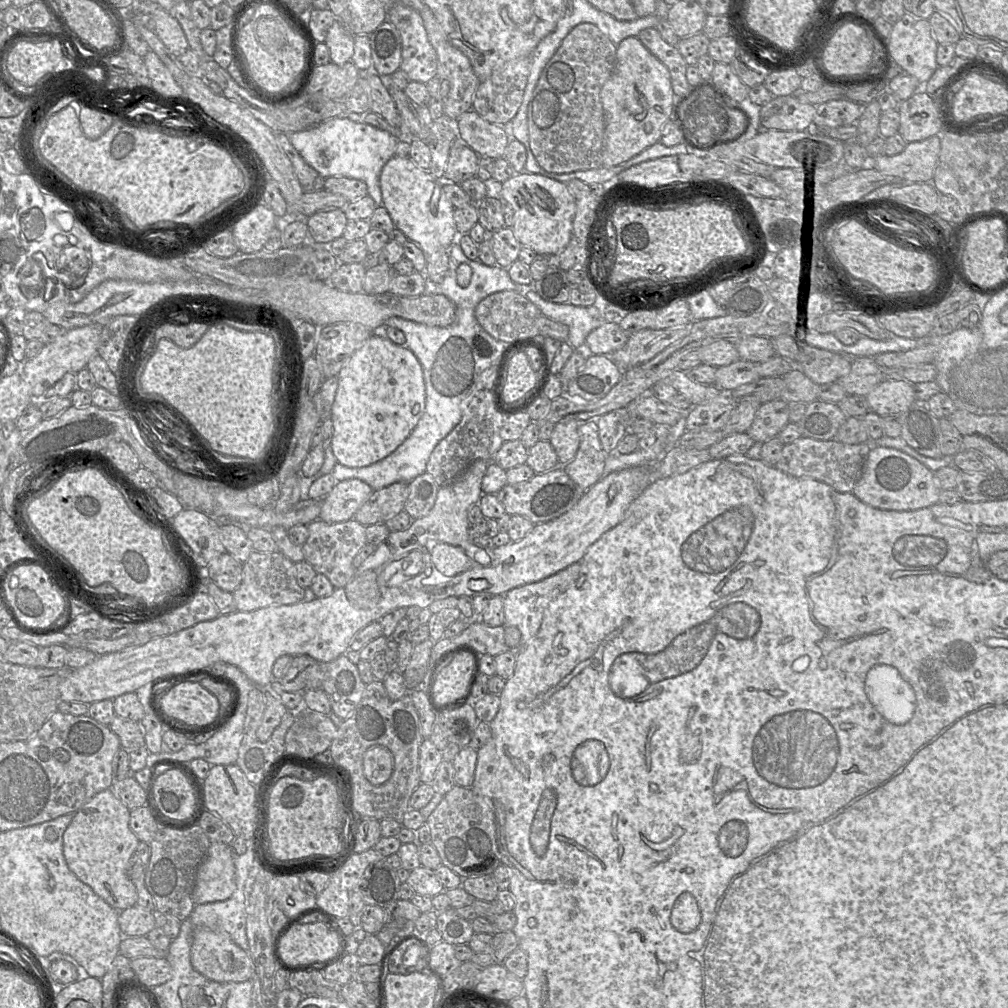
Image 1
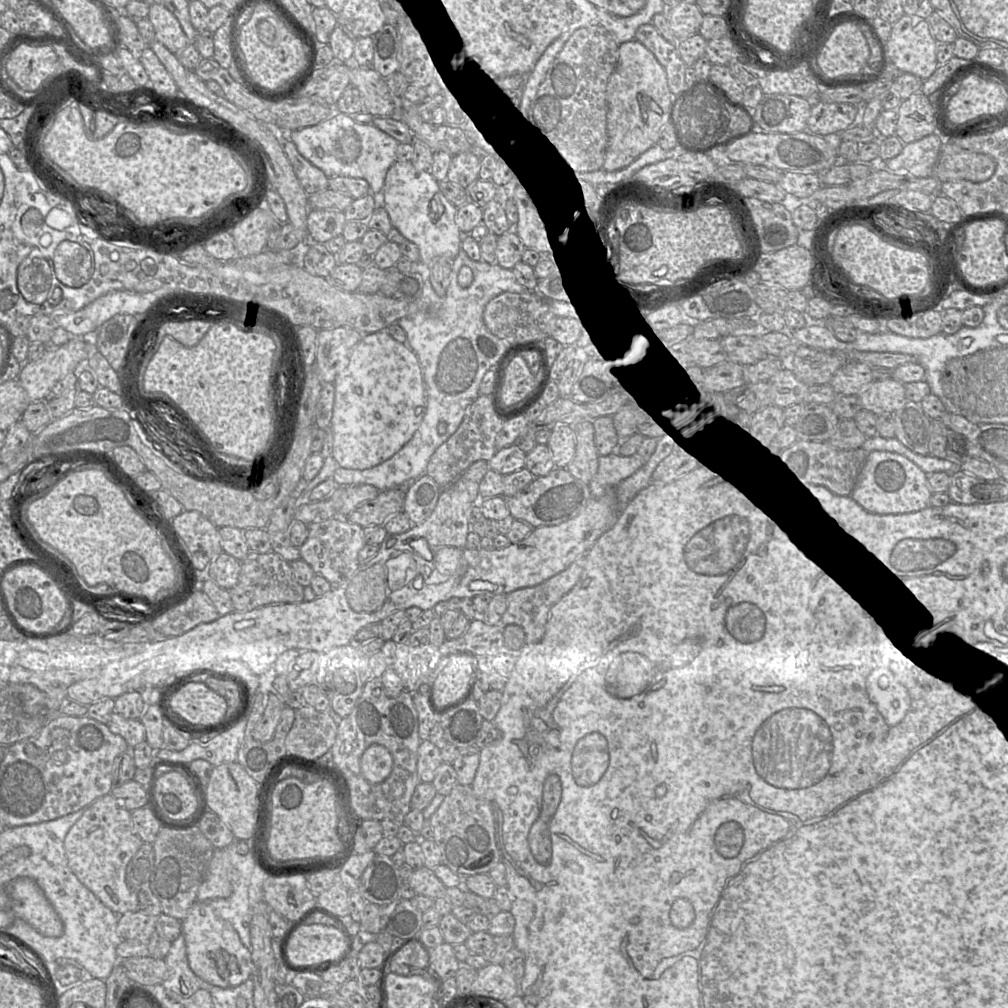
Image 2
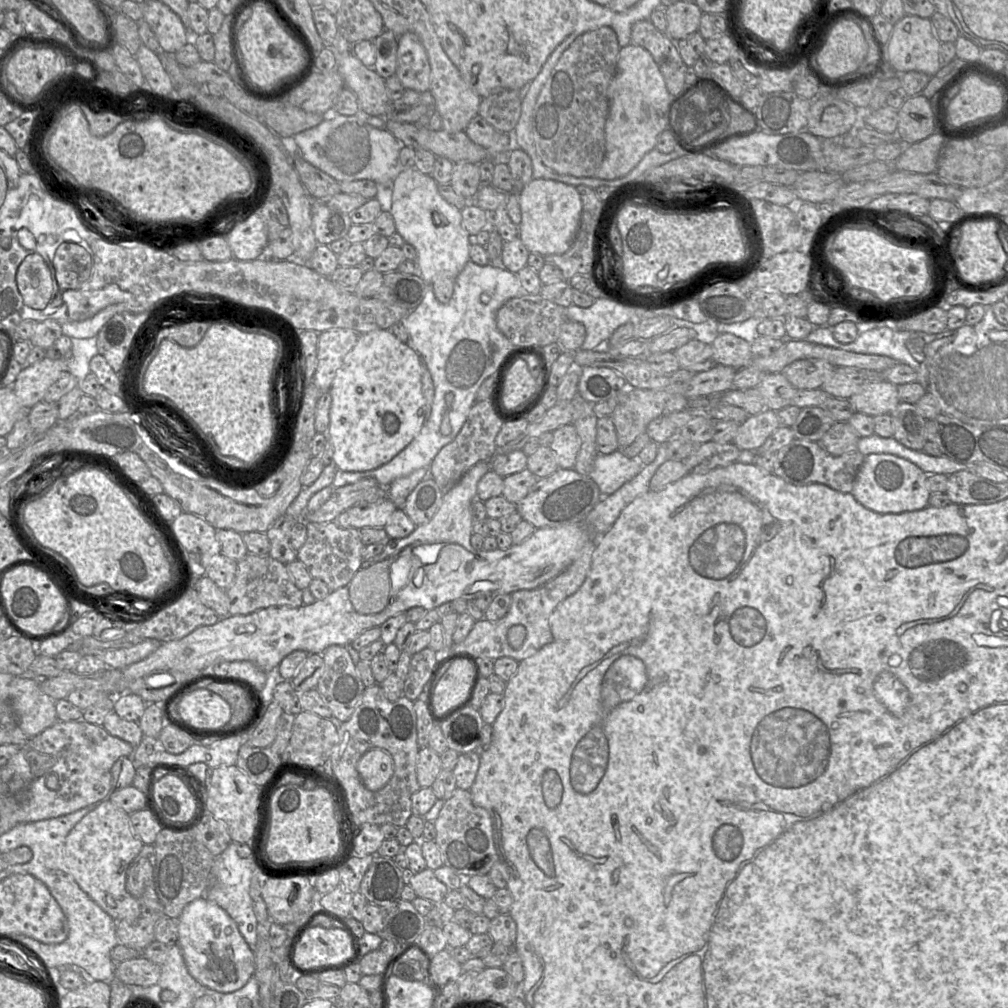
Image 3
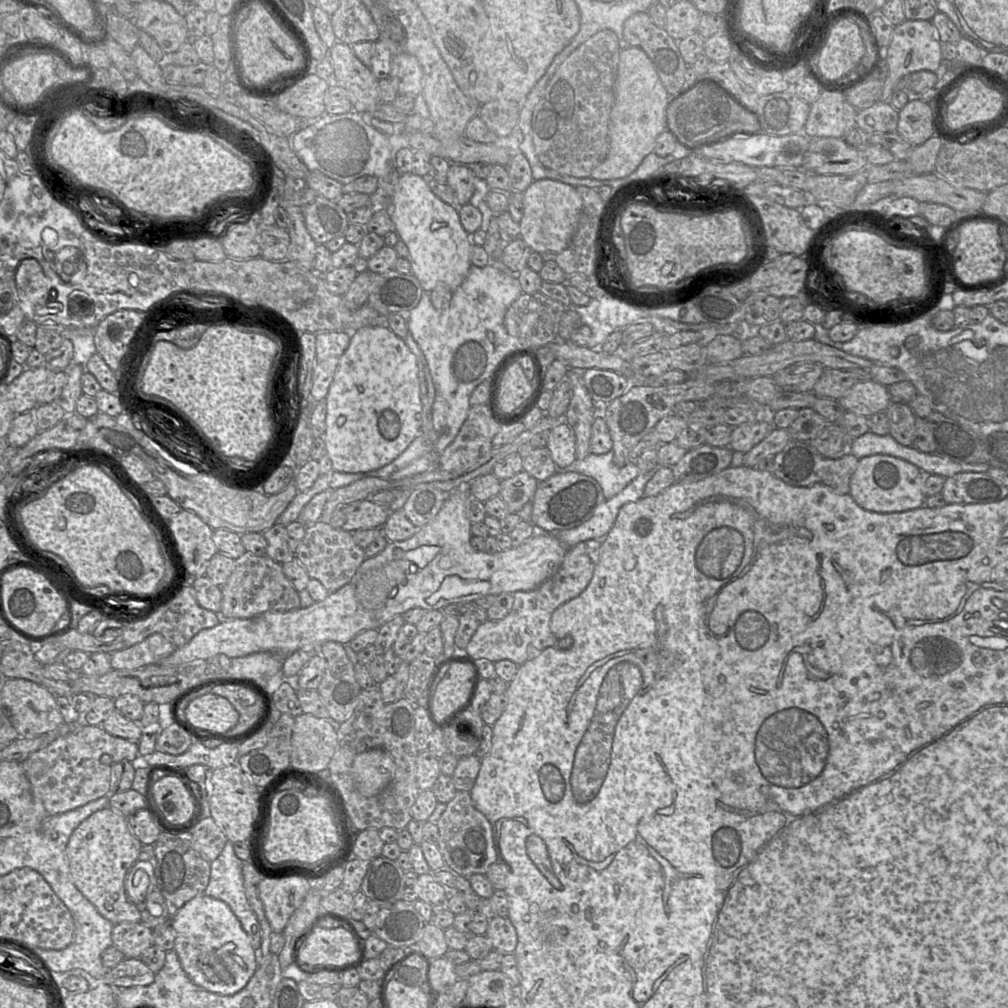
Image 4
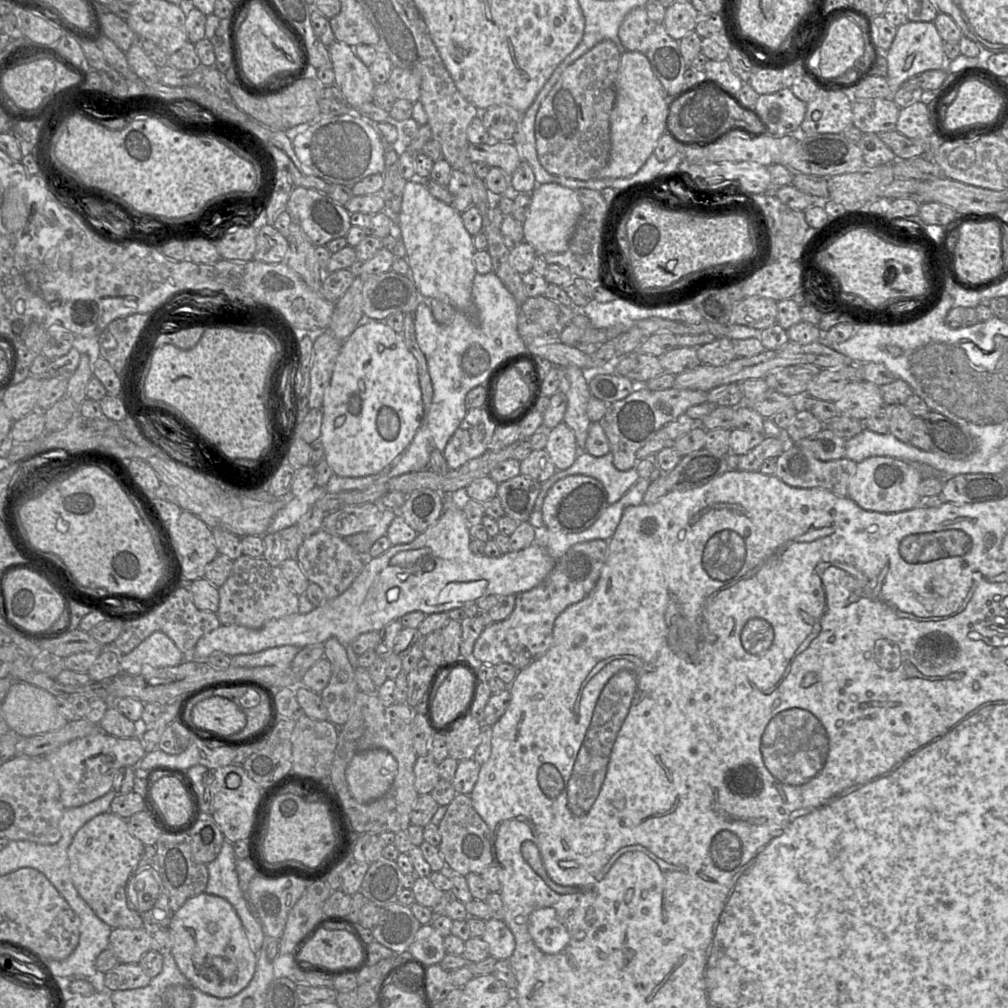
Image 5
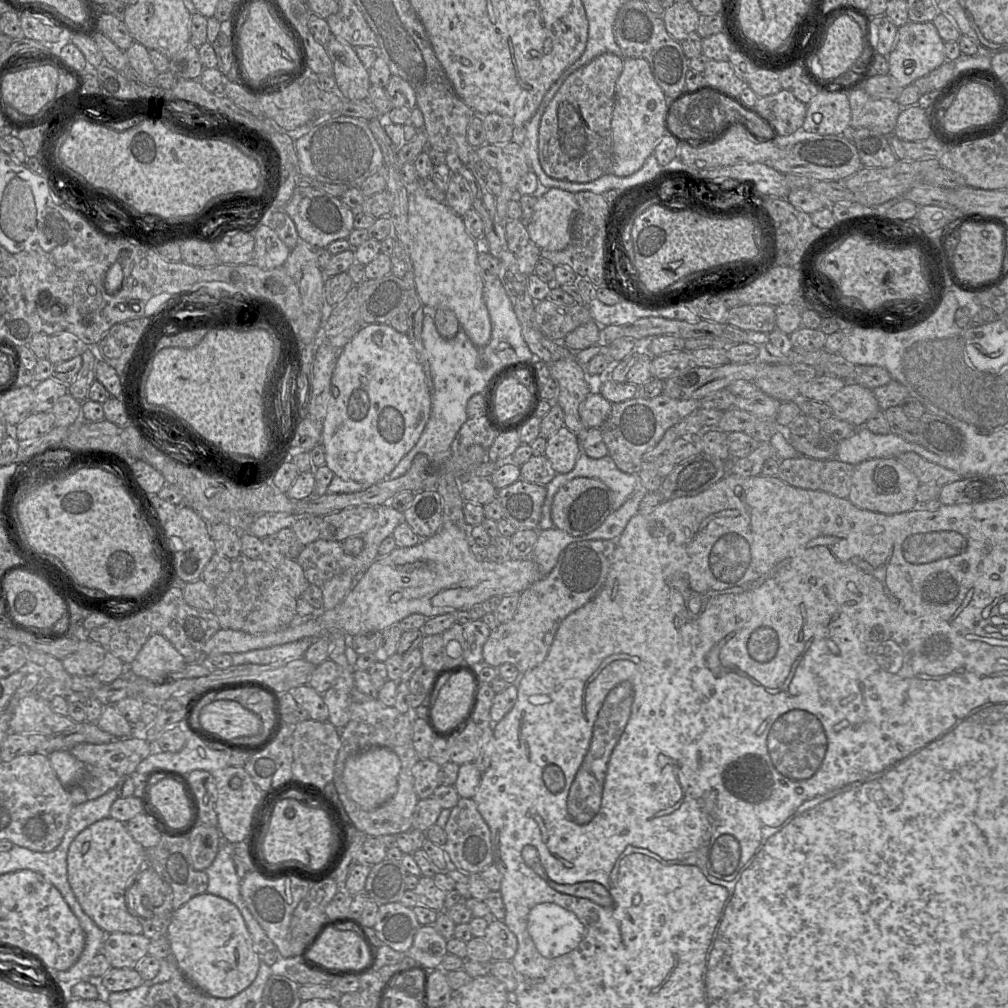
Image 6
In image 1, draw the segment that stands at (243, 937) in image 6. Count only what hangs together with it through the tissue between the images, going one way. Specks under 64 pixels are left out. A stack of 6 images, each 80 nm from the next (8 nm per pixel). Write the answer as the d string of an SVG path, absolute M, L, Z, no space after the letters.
M195 930L191 943L193 968L217 982L244 982L253 977L253 962L248 952L223 931Z

